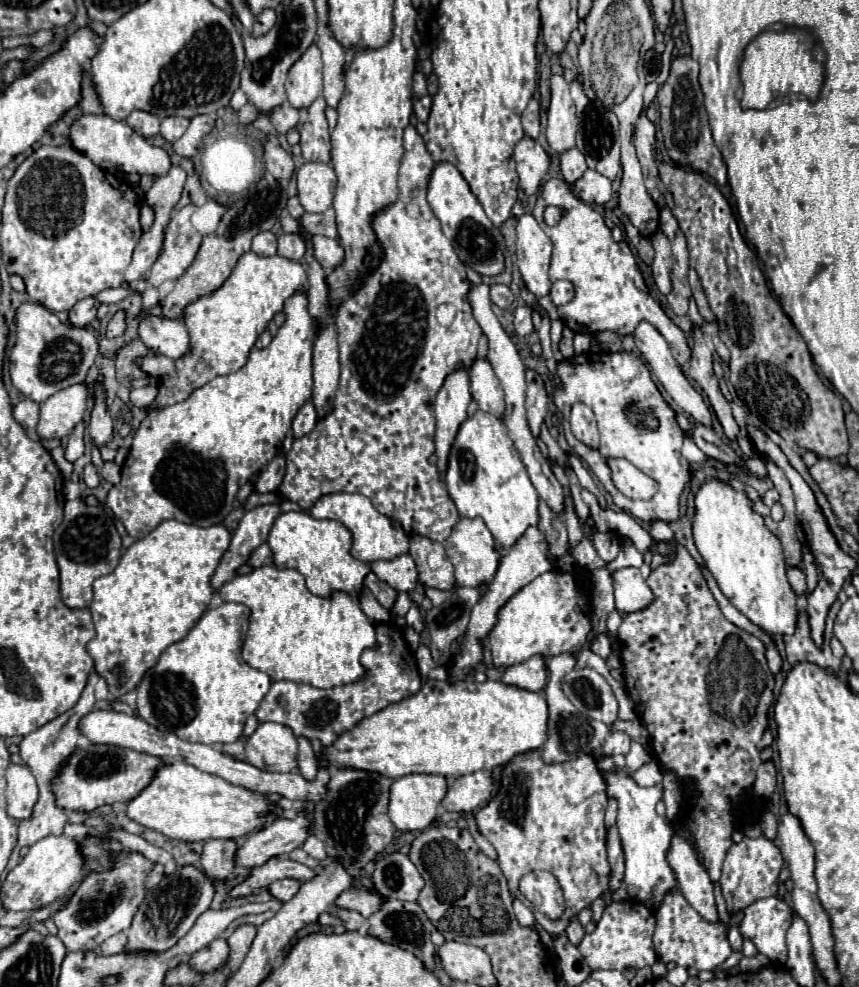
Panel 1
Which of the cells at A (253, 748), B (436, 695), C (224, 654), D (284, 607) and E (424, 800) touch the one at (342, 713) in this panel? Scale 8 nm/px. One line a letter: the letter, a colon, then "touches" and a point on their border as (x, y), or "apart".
A: touches (281, 723)
B: touches (375, 713)
C: touches (263, 698)
D: touches (342, 684)
E: apart

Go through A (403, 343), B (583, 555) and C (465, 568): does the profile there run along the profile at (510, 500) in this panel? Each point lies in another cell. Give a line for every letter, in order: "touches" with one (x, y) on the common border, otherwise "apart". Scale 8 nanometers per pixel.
A: touches (450, 496)
B: apart
C: touches (485, 525)

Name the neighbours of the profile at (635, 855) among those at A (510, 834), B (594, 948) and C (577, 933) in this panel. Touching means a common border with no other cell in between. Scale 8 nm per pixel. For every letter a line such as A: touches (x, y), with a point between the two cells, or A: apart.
A: touches (605, 785)
B: touches (645, 905)
C: apart

